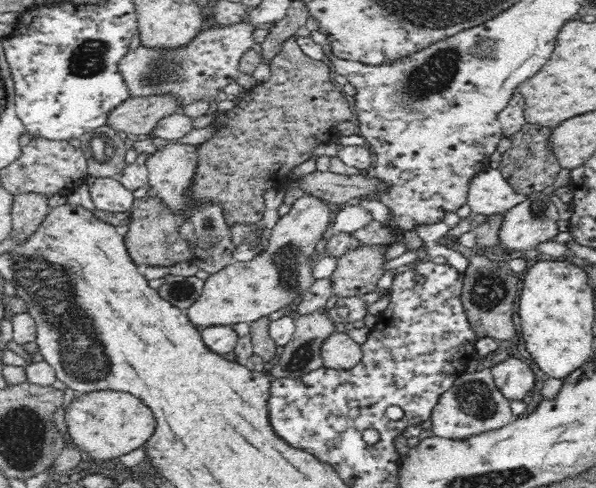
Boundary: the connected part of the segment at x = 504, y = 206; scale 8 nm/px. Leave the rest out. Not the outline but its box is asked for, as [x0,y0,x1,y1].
[467,166,526,217]

